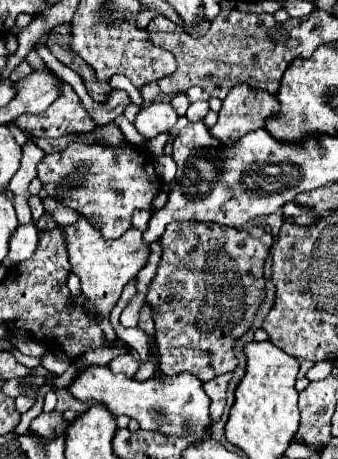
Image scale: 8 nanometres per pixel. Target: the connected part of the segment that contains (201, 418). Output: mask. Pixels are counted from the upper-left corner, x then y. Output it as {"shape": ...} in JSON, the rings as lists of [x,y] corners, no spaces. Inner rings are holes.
{"shape":[[[91,365],[77,373],[73,383],[67,387],[67,391],[79,401],[95,401],[95,403],[105,405],[113,415],[127,415],[131,419],[137,419],[141,429],[163,431],[165,435],[173,435],[173,433],[183,435],[183,431],[205,431],[211,425],[209,423],[209,399],[203,391],[203,383],[199,379],[195,379],[195,375],[191,375],[191,373],[177,375],[175,379],[163,375],[161,379],[147,379],[147,381],[139,383],[125,375],[113,375],[107,365],[103,365],[103,367]]]}

